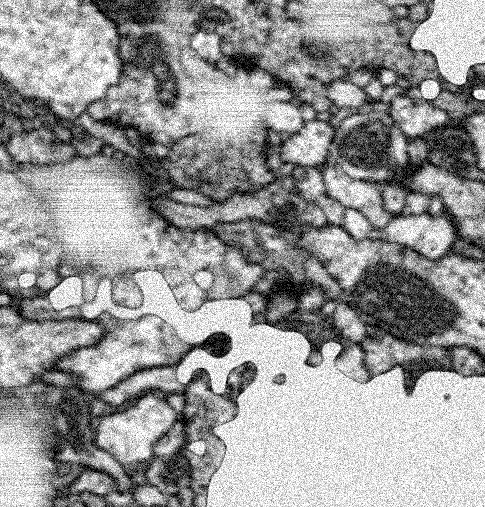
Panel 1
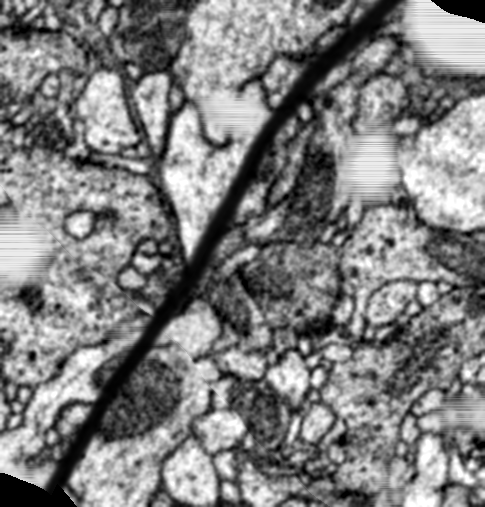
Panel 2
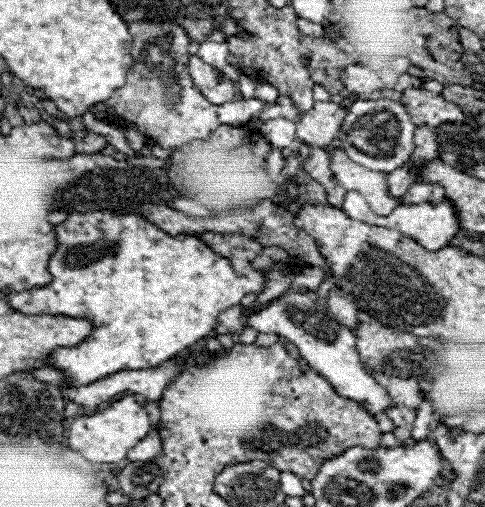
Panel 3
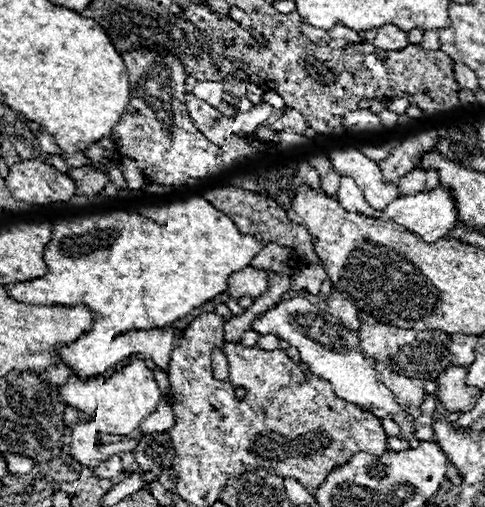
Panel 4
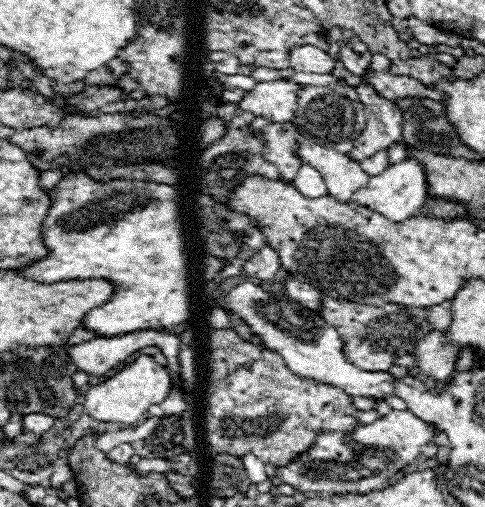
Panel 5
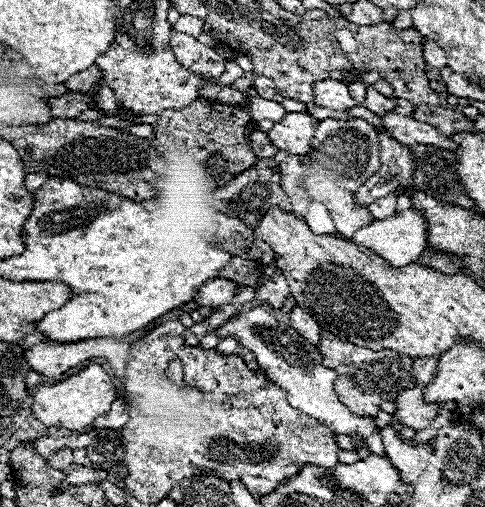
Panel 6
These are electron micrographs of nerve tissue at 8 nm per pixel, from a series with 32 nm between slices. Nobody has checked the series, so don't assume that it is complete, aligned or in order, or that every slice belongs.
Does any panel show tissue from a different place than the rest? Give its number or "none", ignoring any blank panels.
none

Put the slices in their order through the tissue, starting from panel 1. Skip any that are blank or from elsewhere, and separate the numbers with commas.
1, 3, 4, 6, 5, 2

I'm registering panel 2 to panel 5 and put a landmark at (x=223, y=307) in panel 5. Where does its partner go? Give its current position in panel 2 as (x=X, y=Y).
(x=139, y=288)

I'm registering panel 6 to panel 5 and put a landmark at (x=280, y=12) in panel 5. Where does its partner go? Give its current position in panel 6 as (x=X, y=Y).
(x=314, y=45)

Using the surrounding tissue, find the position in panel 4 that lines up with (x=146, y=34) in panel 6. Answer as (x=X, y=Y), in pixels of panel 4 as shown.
(x=164, y=100)

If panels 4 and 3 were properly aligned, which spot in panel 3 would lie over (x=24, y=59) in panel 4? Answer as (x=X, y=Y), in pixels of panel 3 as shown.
(x=31, y=28)

